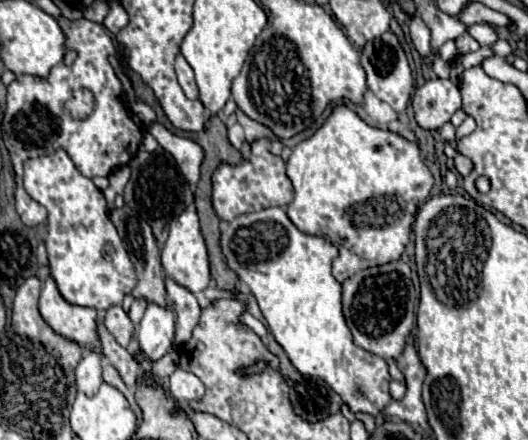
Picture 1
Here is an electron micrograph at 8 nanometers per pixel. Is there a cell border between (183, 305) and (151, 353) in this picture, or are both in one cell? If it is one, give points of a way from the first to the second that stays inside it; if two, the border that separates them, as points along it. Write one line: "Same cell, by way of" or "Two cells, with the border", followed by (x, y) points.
Two cells, with the border (168, 301), (171, 302), (171, 304), (173, 304), (174, 311), (176, 312), (175, 339), (173, 342), (174, 347)

